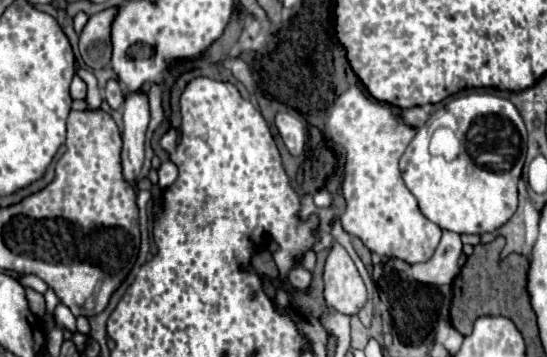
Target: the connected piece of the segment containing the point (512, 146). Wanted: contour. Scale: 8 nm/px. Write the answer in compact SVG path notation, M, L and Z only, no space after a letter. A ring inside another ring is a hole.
M472 92L468 96L450 100L446 106L442 106L428 118L428 122L416 132L414 140L402 154L400 172L408 190L416 196L418 206L428 220L438 224L442 230L452 230L456 234L486 234L506 224L516 212L518 180L524 166L524 158L526 158L526 126L516 106L506 98ZM442 126L450 128L462 142L462 150L458 158L452 162L446 162L442 156L432 156L428 152L432 132Z

